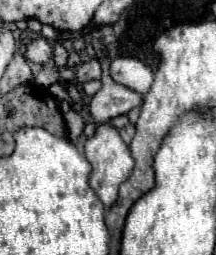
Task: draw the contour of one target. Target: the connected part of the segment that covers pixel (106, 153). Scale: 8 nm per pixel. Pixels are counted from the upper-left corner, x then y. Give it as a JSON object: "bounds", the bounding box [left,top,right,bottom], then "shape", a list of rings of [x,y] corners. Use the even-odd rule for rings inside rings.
{"bounds":[84,123,134,207],"shape":[[[94,123],[96,125],[96,131],[94,135],[86,141],[84,145],[84,153],[86,153],[86,159],[90,161],[92,165],[92,175],[90,175],[90,185],[92,189],[98,193],[100,201],[104,203],[104,207],[110,207],[116,197],[118,197],[118,187],[120,183],[124,183],[128,179],[128,175],[132,173],[134,169],[134,159],[132,159],[132,153],[130,153],[130,147],[122,141],[120,137],[120,131],[112,125],[112,123]]]}

